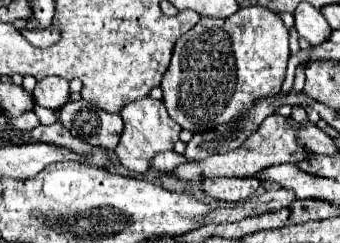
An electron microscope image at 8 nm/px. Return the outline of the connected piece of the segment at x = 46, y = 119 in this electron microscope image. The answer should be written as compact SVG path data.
M35 105L33 111L37 115L42 125L51 125L56 122L54 111L51 109L47 109L39 105Z

